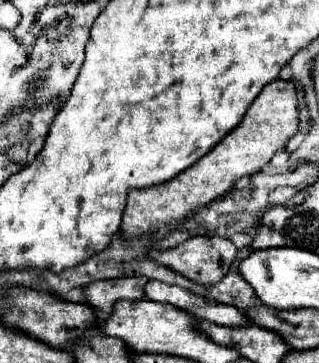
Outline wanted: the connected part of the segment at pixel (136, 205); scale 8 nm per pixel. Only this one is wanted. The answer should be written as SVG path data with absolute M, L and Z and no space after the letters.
M281 78L269 82L253 100L243 120L209 154L205 154L201 160L197 160L193 166L189 166L169 182L129 190L121 222L121 236L133 238L147 232L157 238L165 236L165 232L173 230L195 210L211 204L215 198L229 192L239 178L261 170L273 158L273 154L289 142L289 138L297 132L297 126L299 104L295 84Z

